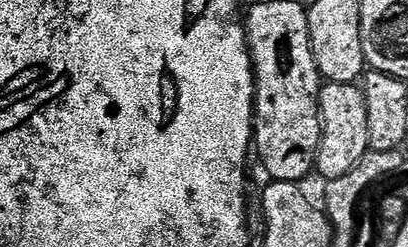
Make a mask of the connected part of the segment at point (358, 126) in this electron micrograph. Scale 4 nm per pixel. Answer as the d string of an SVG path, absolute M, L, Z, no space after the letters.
M326 82L322 86L319 93L319 117L321 118L321 136L319 137L319 149L317 150L317 162L315 164L316 174L322 175L322 180L328 181L335 177L344 177L346 173L351 173L351 169L355 169L355 165L359 165L359 161L363 161L363 157L369 150L369 138L367 137L367 105L363 101L363 93L357 83L330 83Z

